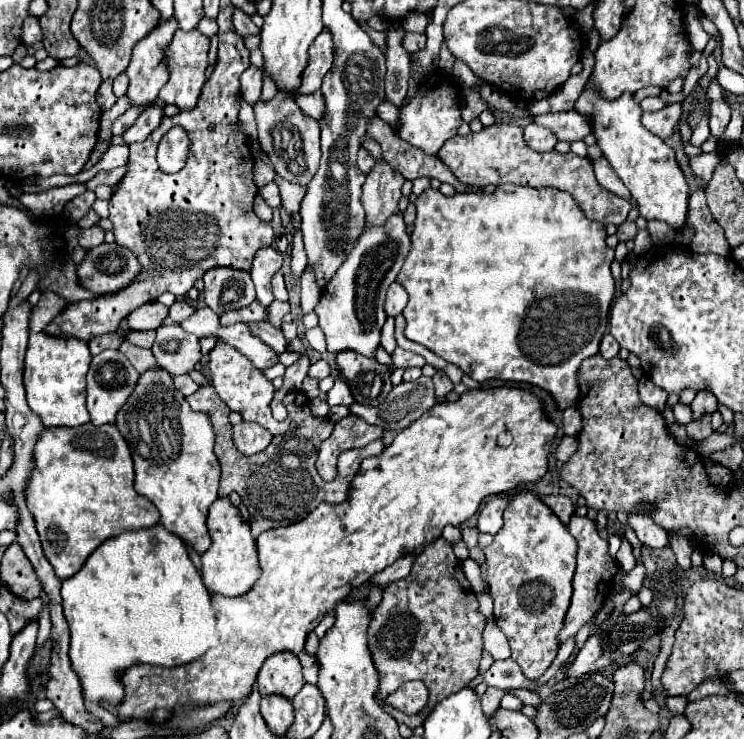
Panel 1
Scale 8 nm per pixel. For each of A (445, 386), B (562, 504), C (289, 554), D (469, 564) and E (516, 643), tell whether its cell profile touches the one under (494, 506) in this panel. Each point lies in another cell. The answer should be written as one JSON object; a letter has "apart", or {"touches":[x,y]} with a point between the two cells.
{"A":"apart","B":"apart","C":{"touches":[492,496]},"D":"apart","E":{"touches":[502,518]}}

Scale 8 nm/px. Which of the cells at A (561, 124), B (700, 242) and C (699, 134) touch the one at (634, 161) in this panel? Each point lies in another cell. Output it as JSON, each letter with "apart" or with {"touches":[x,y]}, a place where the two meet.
{"A":{"touches":[586,117]},"B":{"touches":[687,212]},"C":"apart"}

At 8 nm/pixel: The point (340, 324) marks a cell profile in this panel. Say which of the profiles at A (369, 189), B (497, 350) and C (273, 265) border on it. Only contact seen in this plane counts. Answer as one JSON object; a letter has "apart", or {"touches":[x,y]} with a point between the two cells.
{"A":{"touches":[380,224]},"B":{"touches":[405,257]},"C":"apart"}

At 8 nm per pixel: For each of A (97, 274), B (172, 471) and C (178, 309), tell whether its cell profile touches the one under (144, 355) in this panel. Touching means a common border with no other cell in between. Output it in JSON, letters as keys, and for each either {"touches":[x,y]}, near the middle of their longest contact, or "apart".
{"A":"apart","B":{"touches":[149,369]},"C":"apart"}

